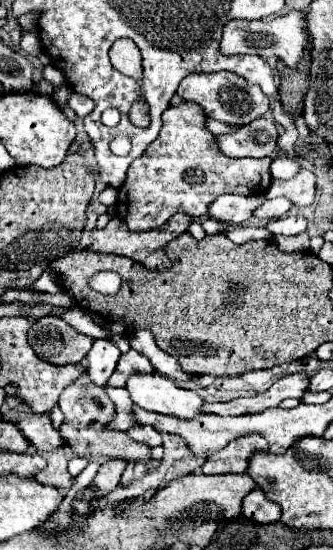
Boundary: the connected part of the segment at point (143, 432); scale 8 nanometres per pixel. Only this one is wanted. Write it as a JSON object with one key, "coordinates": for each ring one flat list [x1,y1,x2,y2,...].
{"coordinates":[[138,424,138,426,128,428,126,434,128,434,132,440,144,442,144,444,148,444,148,446,160,446,160,444,162,444,160,434,158,434,156,430,152,430,150,426,142,426,142,424]]}

